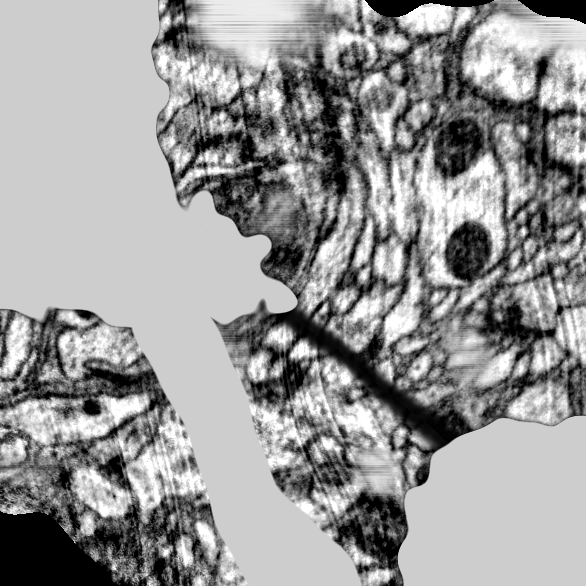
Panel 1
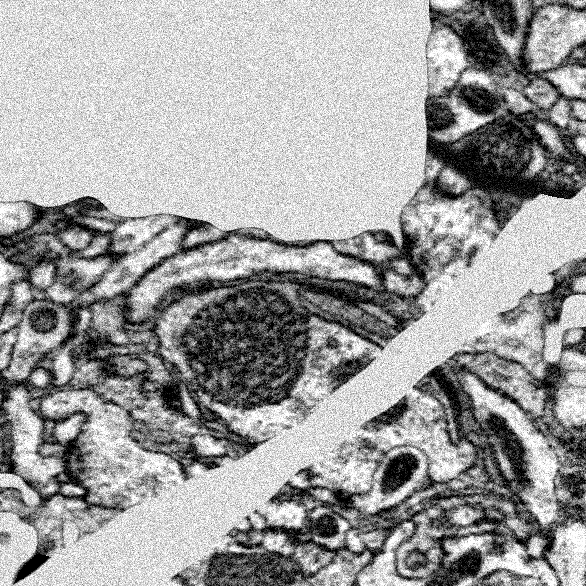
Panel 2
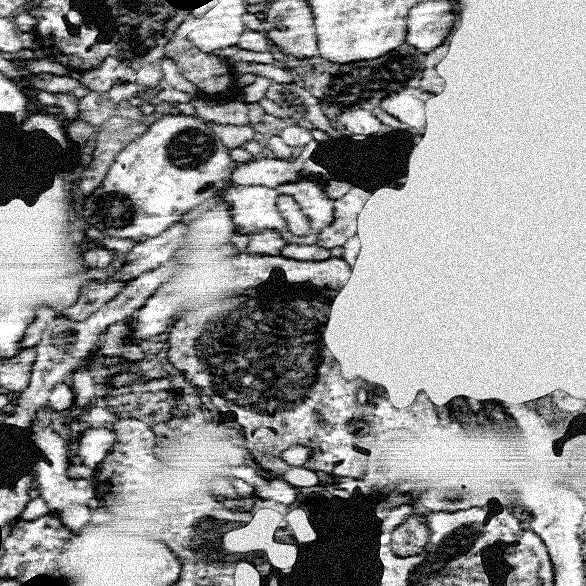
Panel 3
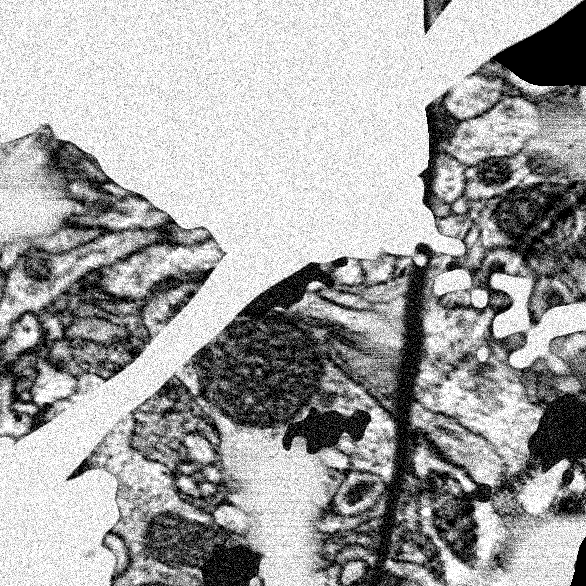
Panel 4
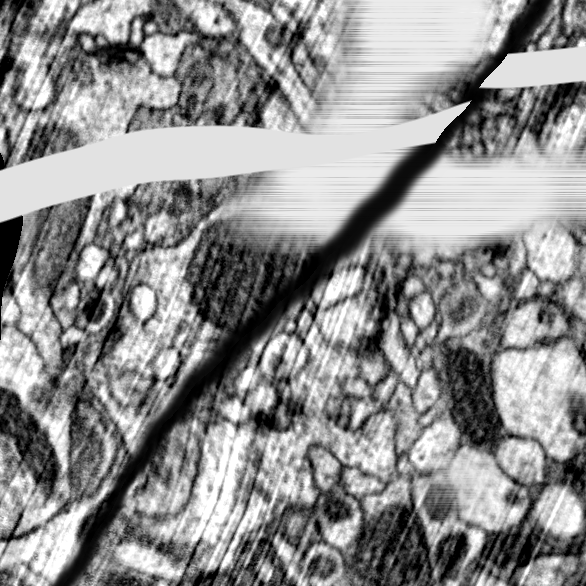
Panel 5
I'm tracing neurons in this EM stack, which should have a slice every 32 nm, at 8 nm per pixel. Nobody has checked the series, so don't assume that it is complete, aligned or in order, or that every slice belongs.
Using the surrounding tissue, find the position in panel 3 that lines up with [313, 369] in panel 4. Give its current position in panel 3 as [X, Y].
[310, 340]

